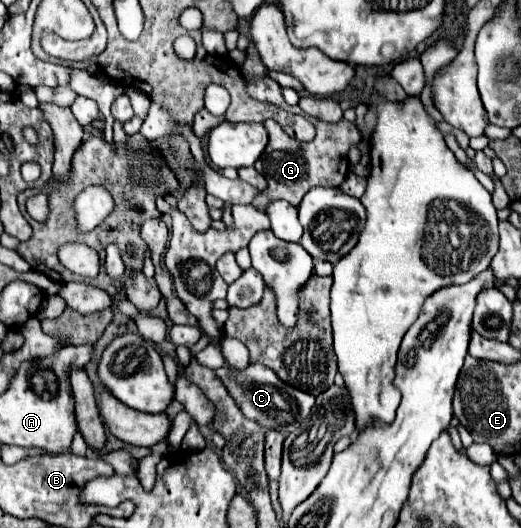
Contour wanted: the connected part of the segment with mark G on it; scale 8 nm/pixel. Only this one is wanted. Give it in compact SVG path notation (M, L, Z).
M309 118L311 124L317 128L317 136L311 142L297 142L293 138L289 138L281 126L277 122L263 122L267 134L269 134L269 144L265 148L265 152L261 154L261 158L255 162L257 172L261 172L269 186L267 190L263 190L253 206L257 208L265 208L269 202L273 200L287 200L293 206L299 206L303 196L315 188L315 186L341 186L341 182L347 178L349 174L349 160L347 160L347 152L349 146L361 142L361 132L355 124L347 122L347 120L339 120L335 124L317 120L317 118Z

